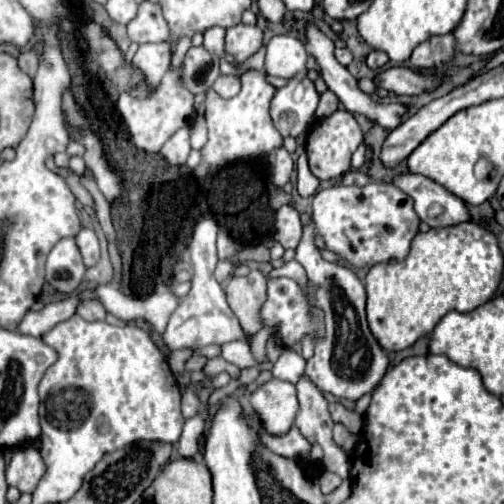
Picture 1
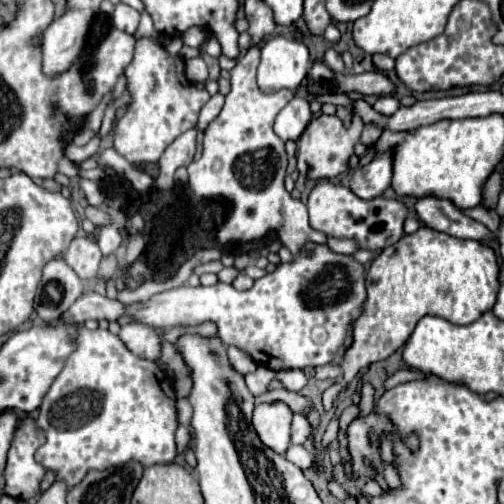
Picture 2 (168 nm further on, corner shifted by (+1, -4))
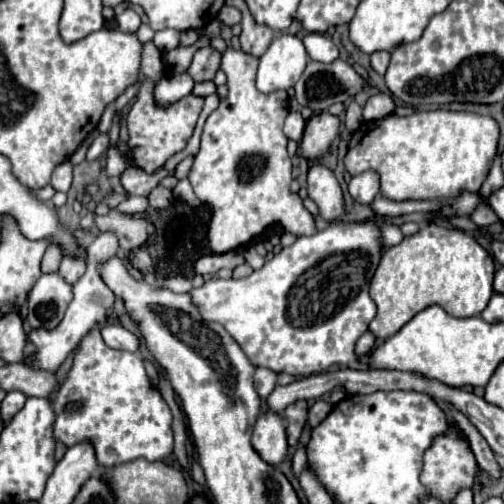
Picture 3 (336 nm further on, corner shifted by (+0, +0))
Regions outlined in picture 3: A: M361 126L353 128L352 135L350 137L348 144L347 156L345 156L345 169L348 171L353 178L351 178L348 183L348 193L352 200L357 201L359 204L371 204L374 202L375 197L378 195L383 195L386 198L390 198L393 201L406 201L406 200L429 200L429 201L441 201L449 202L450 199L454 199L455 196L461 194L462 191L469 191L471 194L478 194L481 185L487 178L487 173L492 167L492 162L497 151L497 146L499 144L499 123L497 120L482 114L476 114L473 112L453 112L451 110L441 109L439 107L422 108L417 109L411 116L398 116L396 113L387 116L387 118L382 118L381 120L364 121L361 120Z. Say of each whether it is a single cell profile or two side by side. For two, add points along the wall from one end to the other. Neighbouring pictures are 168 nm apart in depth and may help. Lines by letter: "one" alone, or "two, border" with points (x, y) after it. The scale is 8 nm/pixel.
A: two, border (353, 176), (368, 168), (374, 169), (380, 181), (380, 194)

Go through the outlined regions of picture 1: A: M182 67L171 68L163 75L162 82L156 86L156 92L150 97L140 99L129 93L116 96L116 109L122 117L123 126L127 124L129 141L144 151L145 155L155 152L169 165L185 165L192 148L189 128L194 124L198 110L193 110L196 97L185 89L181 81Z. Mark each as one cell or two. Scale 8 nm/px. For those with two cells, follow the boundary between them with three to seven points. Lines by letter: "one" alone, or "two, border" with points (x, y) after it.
A: two, border (188, 128), (186, 126), (181, 127), (160, 148), (158, 154)

